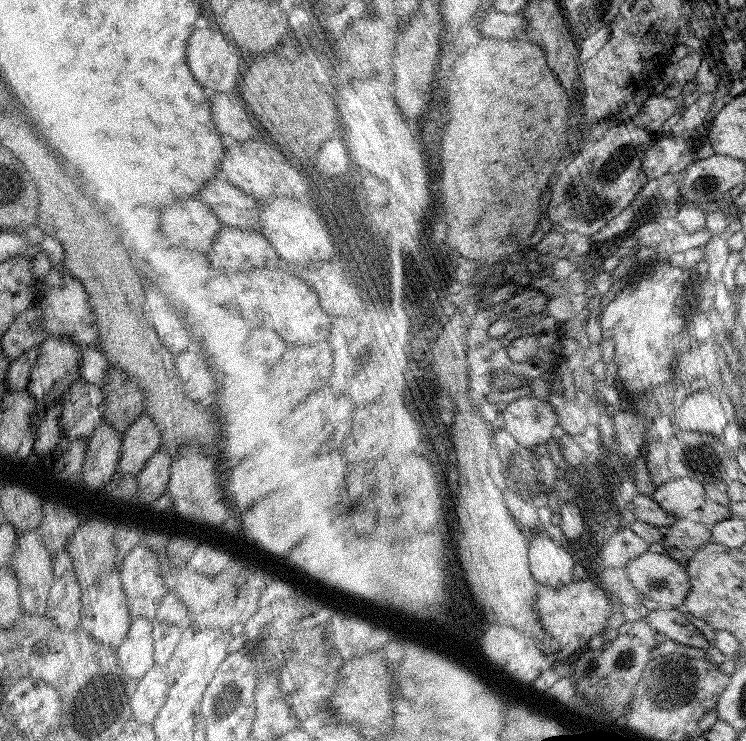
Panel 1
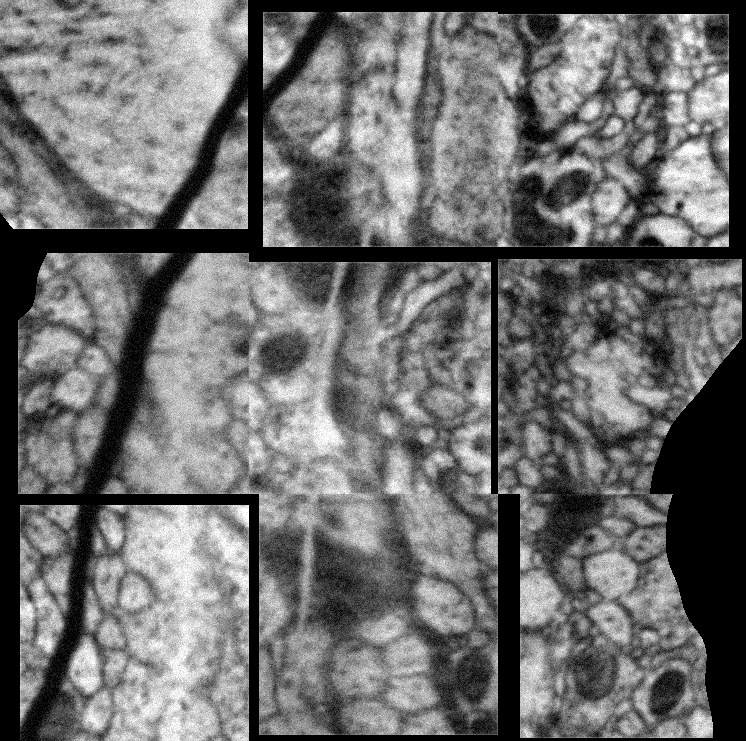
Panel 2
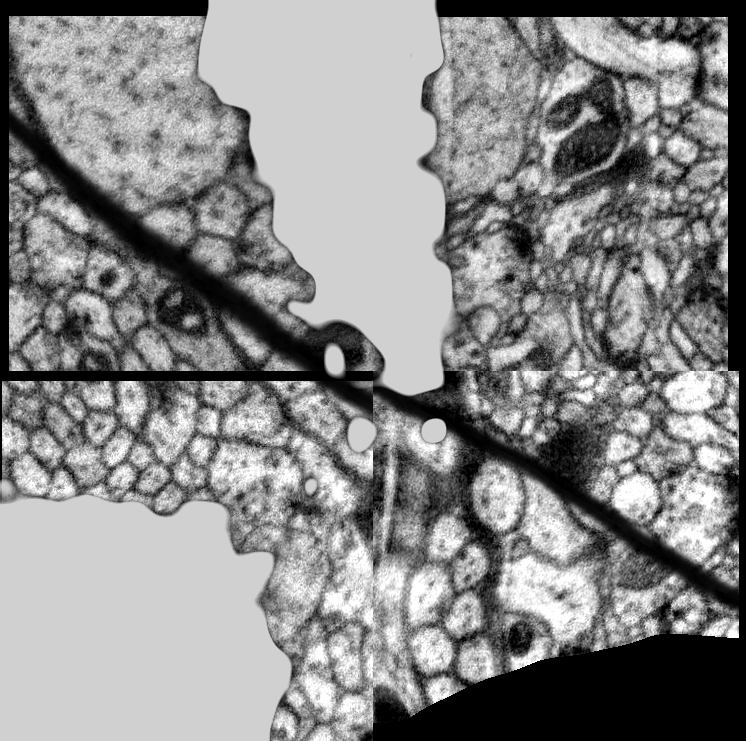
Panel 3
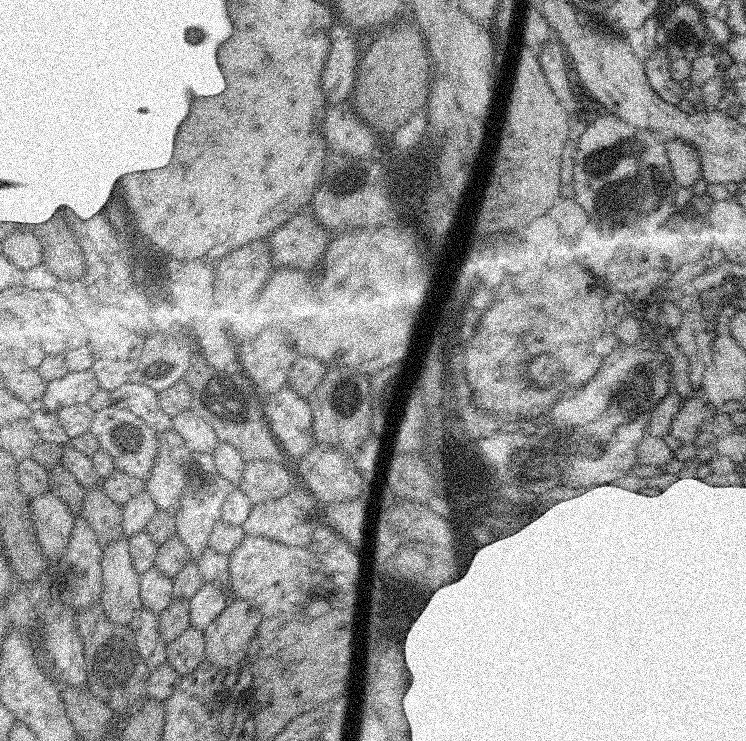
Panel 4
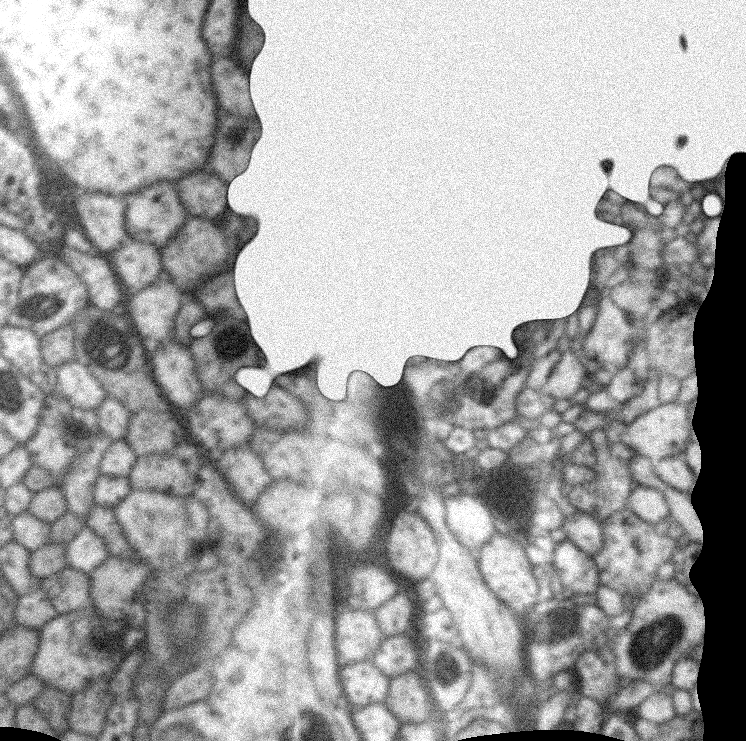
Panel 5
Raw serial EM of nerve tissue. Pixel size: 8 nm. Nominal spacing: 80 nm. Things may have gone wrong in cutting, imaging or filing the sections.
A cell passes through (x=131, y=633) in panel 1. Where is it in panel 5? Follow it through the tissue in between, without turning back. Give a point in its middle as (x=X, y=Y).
(x=15, y=560)

